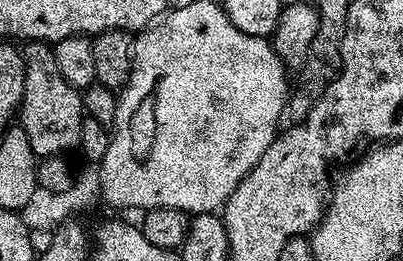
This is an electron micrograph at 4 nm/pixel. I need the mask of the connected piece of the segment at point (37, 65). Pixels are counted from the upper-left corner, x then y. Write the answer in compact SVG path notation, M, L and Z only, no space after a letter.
M31 41L22 48L25 61L25 93L17 108L17 123L23 127L25 137L37 157L63 155L79 146L81 125L85 118L80 88L69 85L57 69L54 50L42 41Z

